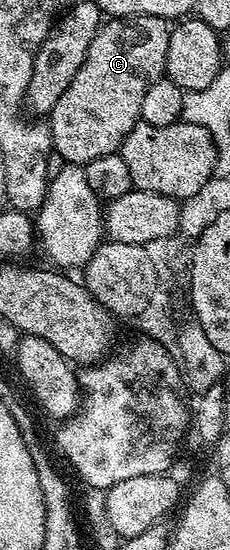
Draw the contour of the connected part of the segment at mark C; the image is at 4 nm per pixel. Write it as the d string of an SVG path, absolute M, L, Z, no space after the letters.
M121 16L100 23L99 33L93 38L93 42L89 42L81 70L77 70L73 82L65 90L65 94L57 98L49 114L51 147L54 152L61 154L66 163L82 166L93 162L93 158L101 158L122 149L123 139L140 123L145 90L149 90L153 82L164 79L170 33L168 21L162 20L160 16Z

